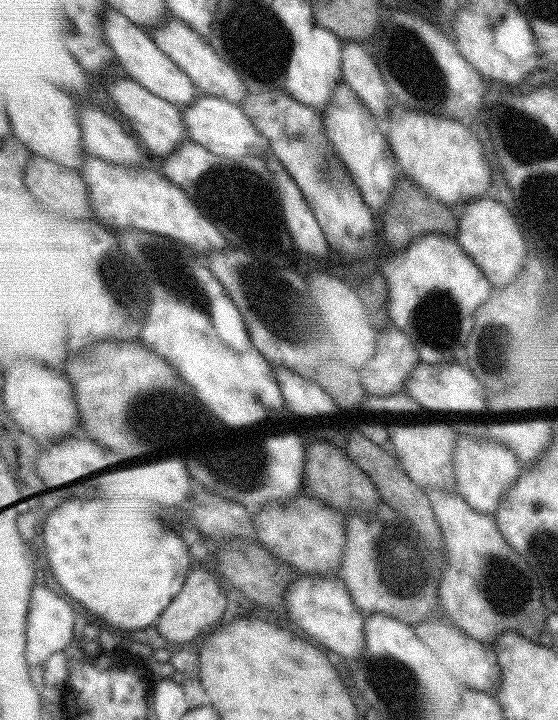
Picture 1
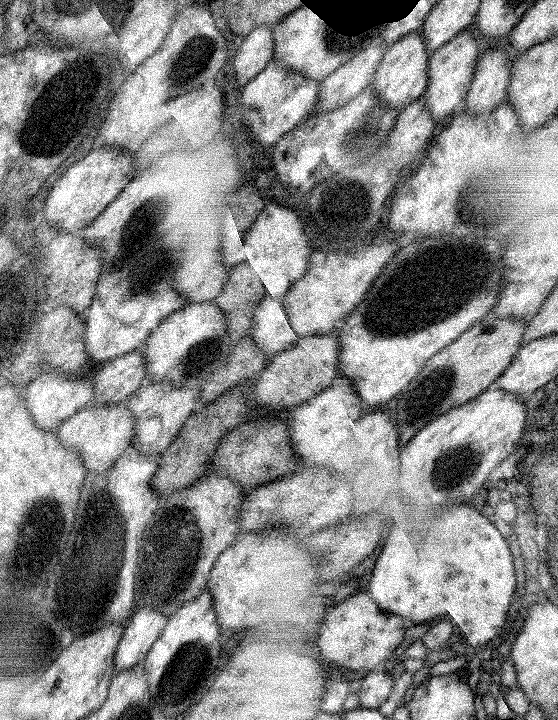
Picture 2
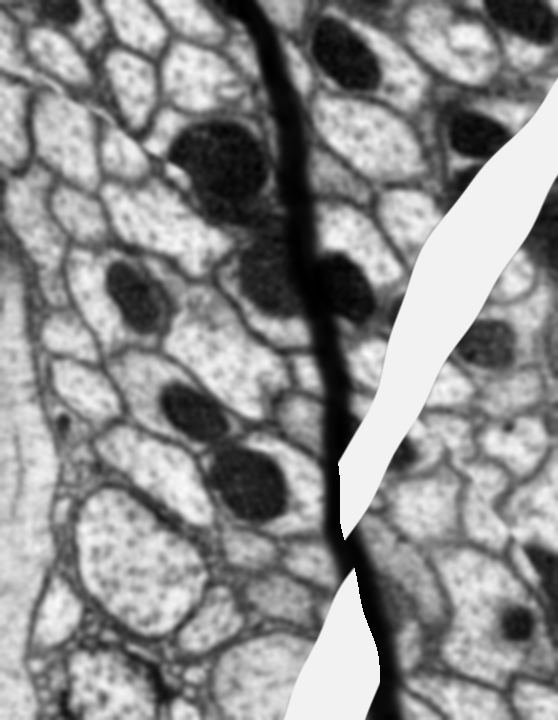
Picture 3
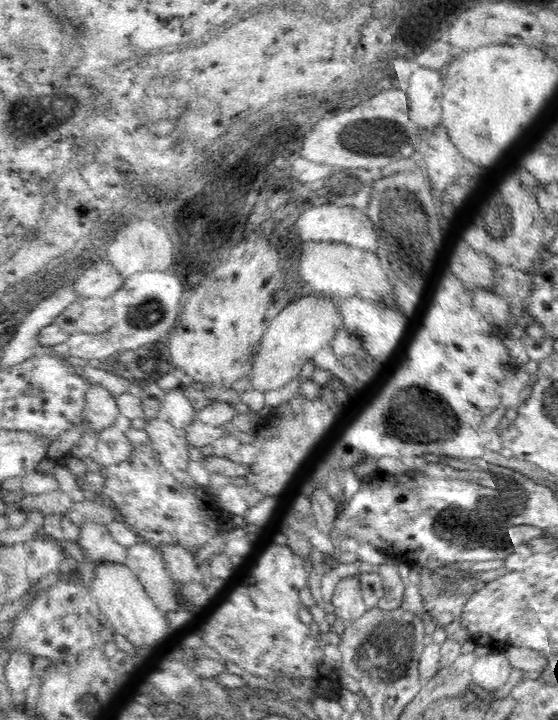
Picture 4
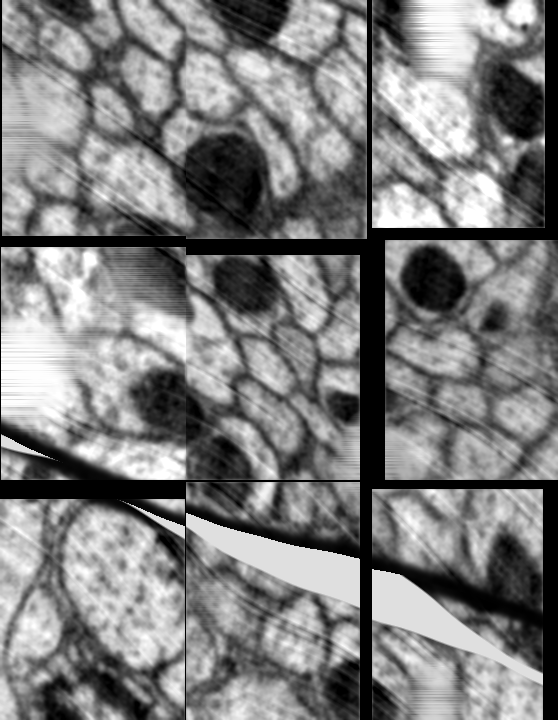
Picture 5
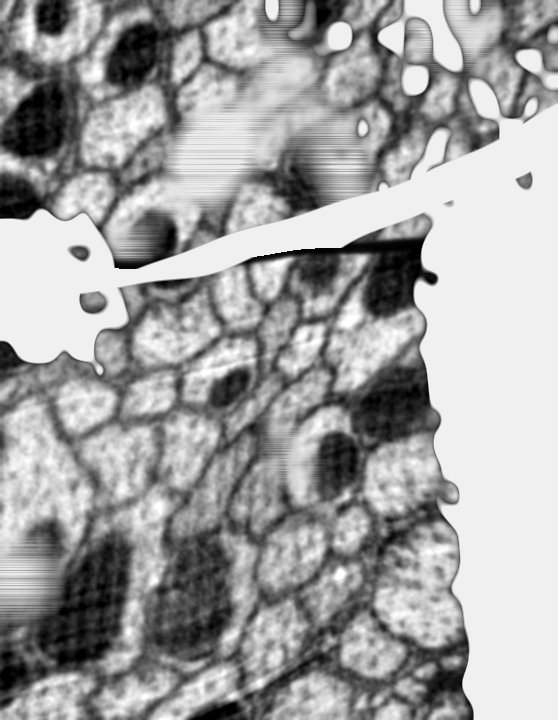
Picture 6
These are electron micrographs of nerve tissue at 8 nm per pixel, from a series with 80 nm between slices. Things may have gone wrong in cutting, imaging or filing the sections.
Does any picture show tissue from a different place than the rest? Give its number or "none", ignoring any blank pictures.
4

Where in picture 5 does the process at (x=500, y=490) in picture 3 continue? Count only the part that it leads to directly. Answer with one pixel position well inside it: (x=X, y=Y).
(x=482, y=457)

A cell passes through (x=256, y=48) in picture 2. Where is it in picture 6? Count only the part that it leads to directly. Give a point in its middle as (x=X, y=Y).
(x=184, y=56)

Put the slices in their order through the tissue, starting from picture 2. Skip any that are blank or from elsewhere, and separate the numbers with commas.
2, 6, 5, 1, 3

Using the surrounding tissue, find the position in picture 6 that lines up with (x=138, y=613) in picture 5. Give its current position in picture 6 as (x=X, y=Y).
(x=425, y=599)

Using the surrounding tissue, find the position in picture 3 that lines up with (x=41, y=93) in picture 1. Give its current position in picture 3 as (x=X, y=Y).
(x=59, y=103)

